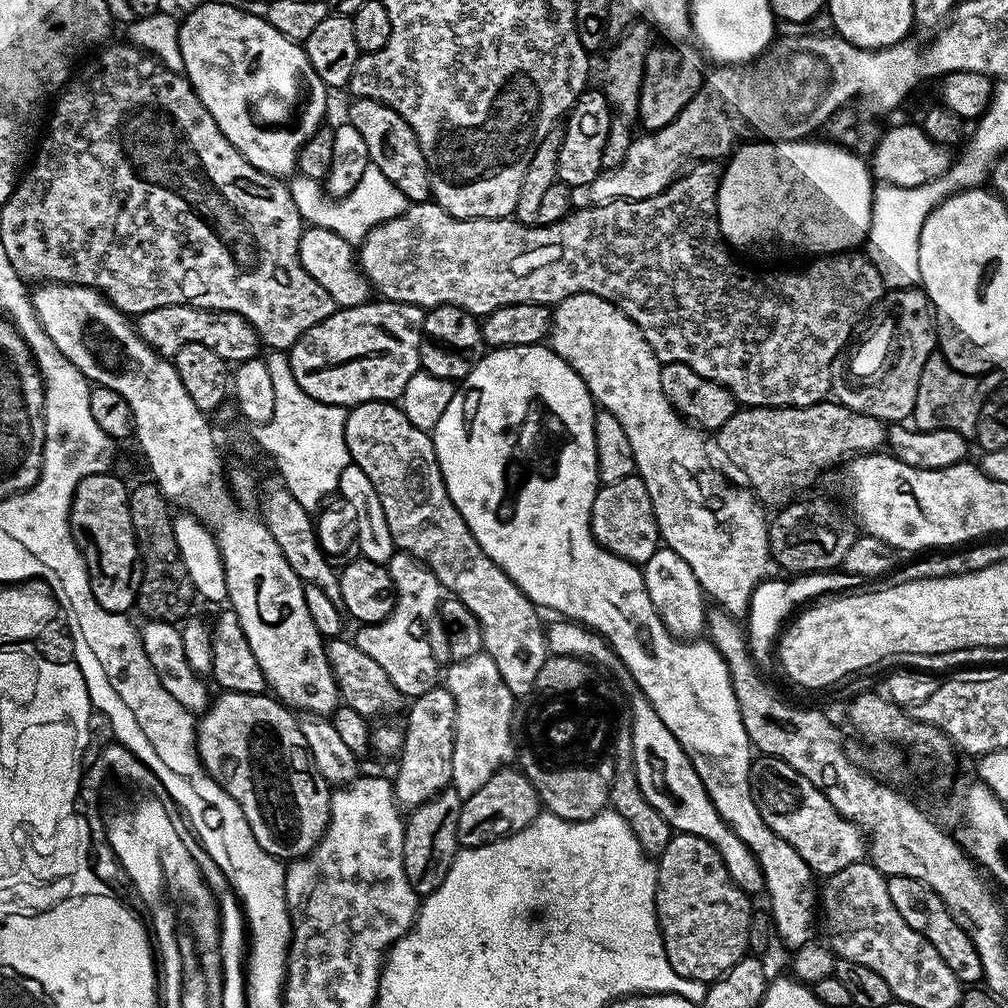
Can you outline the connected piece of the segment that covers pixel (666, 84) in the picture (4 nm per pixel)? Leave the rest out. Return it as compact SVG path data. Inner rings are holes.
M664 46L668 48L649 47L648 57L644 63L644 81L640 91L640 120L641 129L656 132L662 126L674 122L678 114L698 94L700 85L704 82L705 73L700 72L700 60L702 56L699 51L684 48L688 46Z

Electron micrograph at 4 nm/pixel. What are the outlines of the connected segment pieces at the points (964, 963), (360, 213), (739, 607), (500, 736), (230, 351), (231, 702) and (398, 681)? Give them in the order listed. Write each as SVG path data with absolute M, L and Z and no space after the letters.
M905 876L891 877L888 880L888 889L894 906L898 906L898 914L902 914L902 918L906 918L906 922L910 922L910 926L914 926L914 930L922 932L930 942L930 946L934 946L934 950L938 950L938 954L942 954L942 962L946 962L946 966L950 966L950 970L954 970L960 983L965 986L975 985L984 975L982 962L978 958L974 942L970 942L970 938L960 929L958 922L954 922L950 910L942 902L942 898L938 898L938 894L933 892L918 890L916 881Z
M370 162L362 178L358 178L358 186L354 186L348 196L339 197L337 200L327 194L318 180L306 175L295 175L288 185L294 206L298 207L301 219L307 225L334 231L353 246L359 245L360 241L366 238L366 234L374 230L374 226L400 216L410 203L402 194L402 190L398 190L398 186L394 186L394 182L390 182L390 178L386 178L386 174L382 174L382 170L378 170L378 166Z
M579 292L573 296L567 296L561 304L555 305L552 312L550 344L554 351L587 382L588 393L592 395L593 401L603 411L612 412L614 418L618 418L622 422L622 426L626 430L626 438L630 438L632 449L634 450L636 474L642 478L646 484L646 490L649 491L650 502L654 509L655 522L658 523L658 530L663 545L672 549L682 560L686 561L686 564L692 568L692 572L694 572L694 576L696 576L696 580L698 580L703 593L709 599L710 597L714 599L712 601L715 602L717 607L722 608L729 616L739 620L745 619L748 615L753 590L765 580L777 579L782 572L776 560L770 554L768 532L770 520L768 514L764 512L765 505L757 498L757 495L753 491L751 493L746 488L730 486L727 480L716 469L710 467L710 460L707 457L708 448L704 438L705 433L690 426L689 421L685 420L666 398L666 394L662 390L662 382L660 381L661 361L654 354L652 347L646 342L642 330L629 316L622 314L622 310L618 310L606 298L598 298L598 294Z
M482 650L465 660L449 663L446 671L446 687L454 698L456 707L451 787L456 789L461 798L467 798L482 786L486 786L486 782L494 773L513 763L514 737L511 734L511 724L514 721L514 697L510 694L506 682L502 682L502 674L498 674L494 658L490 658Z
M175 304L140 313L135 326L140 337L165 358L175 357L176 351L187 344L206 346L214 350L218 358L229 362L249 360L258 352L256 331L236 312L211 312L205 308L192 308L188 304Z
M221 691L219 695L220 697L217 700L215 697L209 703L207 712L199 717L196 725L196 752L200 756L200 763L204 765L205 772L209 776L213 776L225 788L230 794L230 798L234 798L234 802L238 802L246 822L250 822L250 826L254 830L254 838L258 842L258 846L262 846L262 850L266 850L271 856L276 857L281 862L299 860L300 857L310 854L314 850L314 846L328 828L332 792L330 791L328 781L322 778L322 774L318 774L318 770L314 766L312 754L306 746L306 738L302 738L302 730L300 729L297 713L289 708L287 704L277 700L275 695L272 694L242 694L241 692Z
M396 604L392 613L377 624L365 624L355 630L354 645L367 657L374 658L385 670L390 681L405 698L426 694L426 690L437 687L438 665L434 654L430 654L428 623L437 615L432 604Z

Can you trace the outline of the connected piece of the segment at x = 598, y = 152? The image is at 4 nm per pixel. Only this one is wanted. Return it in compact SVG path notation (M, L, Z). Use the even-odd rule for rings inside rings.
M589 87L572 105L563 121L564 137L558 150L557 181L568 188L579 190L595 185L602 174L602 149L606 147L606 134L610 134L610 126L614 119L614 109L608 103L608 96L599 87Z

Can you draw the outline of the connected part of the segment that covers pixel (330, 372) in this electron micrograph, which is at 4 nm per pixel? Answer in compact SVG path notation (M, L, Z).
M372 298L367 303L356 305L353 308L340 308L331 312L322 322L310 326L310 330L303 332L298 338L298 342L290 349L290 359L294 381L310 396L320 403L334 404L345 409L355 408L357 404L365 404L371 400L387 400L396 402L401 399L406 390L410 378L418 371L420 366L420 334L424 331L425 309L419 308L416 304L399 304L397 300L385 300L383 298Z

